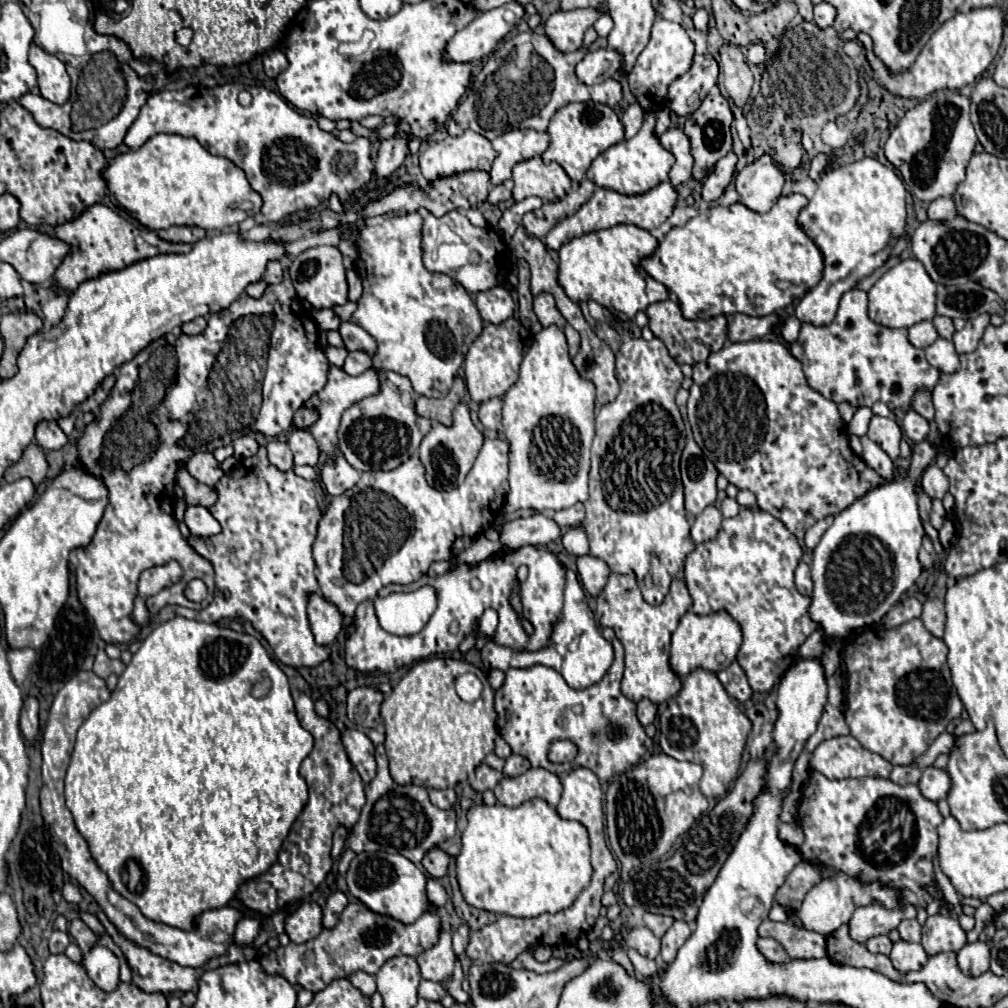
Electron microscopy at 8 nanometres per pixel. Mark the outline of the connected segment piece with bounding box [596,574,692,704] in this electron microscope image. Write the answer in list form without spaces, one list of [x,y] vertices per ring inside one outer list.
[[[610,574],[610,580],[606,584],[606,588],[602,590],[602,594],[596,598],[598,606],[596,612],[600,614],[600,624],[604,628],[612,628],[616,632],[616,638],[622,642],[624,652],[626,652],[626,670],[624,670],[624,678],[622,678],[622,694],[626,694],[630,700],[638,702],[640,698],[648,698],[652,704],[662,704],[670,698],[676,698],[678,692],[682,690],[682,680],[674,674],[674,670],[670,668],[670,636],[676,630],[680,618],[690,610],[692,606],[692,596],[688,596],[688,586],[682,580],[672,580],[670,592],[664,598],[664,602],[660,606],[652,606],[642,598],[642,592],[636,584],[636,576],[626,576],[626,574]]]

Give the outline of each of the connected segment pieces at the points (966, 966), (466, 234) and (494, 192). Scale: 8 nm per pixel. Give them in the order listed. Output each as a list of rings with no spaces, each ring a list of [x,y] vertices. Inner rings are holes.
[[[980,940],[966,944],[958,952],[958,966],[968,976],[980,976],[982,972],[986,972],[988,960],[990,960],[990,948],[986,942],[980,942]]]
[[[452,210],[442,218],[428,214],[424,218],[422,234],[424,234],[424,240],[422,240],[424,266],[430,272],[444,272],[444,274],[452,276],[470,294],[490,290],[490,288],[504,282],[502,258],[504,258],[506,248],[496,238],[496,234],[492,234],[490,228],[472,226],[464,214]]]
[[[508,180],[504,184],[498,184],[498,186],[492,186],[492,190],[488,194],[490,204],[498,204],[498,202],[508,200],[508,198],[512,198],[512,180]]]

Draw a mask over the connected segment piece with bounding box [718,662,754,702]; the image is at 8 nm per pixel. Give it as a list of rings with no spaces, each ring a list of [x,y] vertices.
[[[732,662],[728,668],[720,670],[720,672],[718,672],[718,680],[724,684],[726,692],[728,692],[732,698],[736,698],[738,702],[746,702],[746,700],[754,694],[754,690],[752,690],[750,684],[748,684],[748,678],[746,678],[746,674],[744,674],[744,670],[740,668],[738,662]]]

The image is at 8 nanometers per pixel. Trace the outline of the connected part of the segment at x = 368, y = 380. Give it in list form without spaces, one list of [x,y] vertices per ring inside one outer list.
[[[330,364],[328,384],[324,386],[322,392],[314,394],[314,396],[306,402],[308,408],[318,410],[318,422],[316,422],[314,426],[310,426],[308,430],[310,430],[312,436],[318,440],[318,446],[320,446],[322,452],[334,454],[334,446],[338,444],[336,432],[338,432],[338,424],[340,424],[342,412],[344,412],[350,404],[354,404],[354,402],[358,402],[358,400],[362,400],[362,398],[366,398],[366,396],[376,394],[378,388],[380,388],[380,384],[378,384],[378,376],[376,376],[374,370],[368,370],[368,372],[360,374],[360,376],[348,376],[344,370],[340,370],[340,368],[336,368],[336,366]]]

